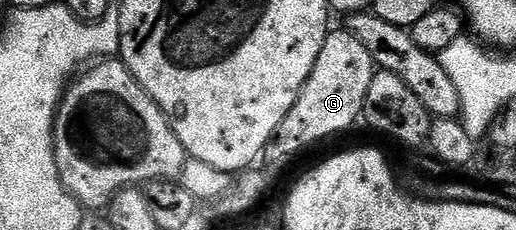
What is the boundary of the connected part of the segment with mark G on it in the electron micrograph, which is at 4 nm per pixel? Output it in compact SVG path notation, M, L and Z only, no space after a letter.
M348 30L334 31L327 31L324 46L320 46L320 58L316 58L316 66L312 66L312 74L308 74L292 110L288 110L284 122L280 122L278 133L267 144L264 153L267 161L290 160L297 152L337 132L348 131L363 115L368 86L372 86L376 71L374 59L368 50L364 50L364 42L360 42L360 38Z

